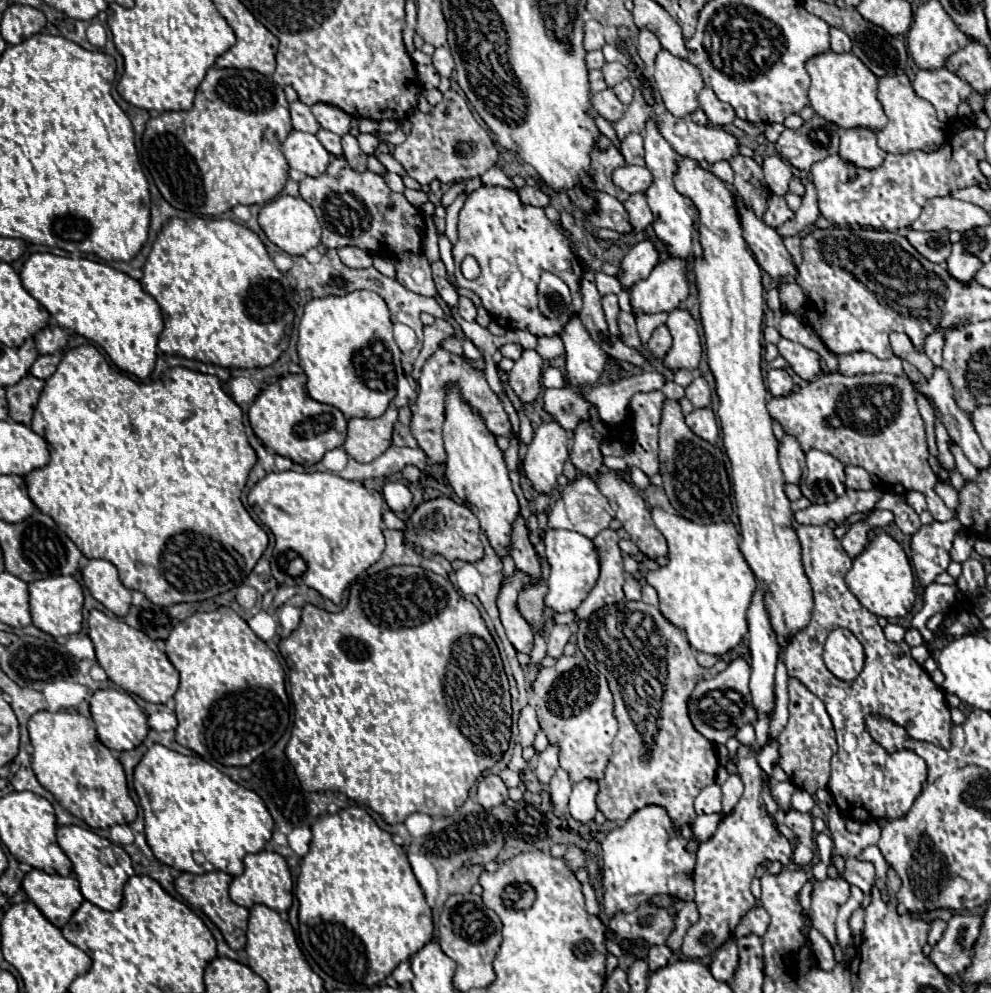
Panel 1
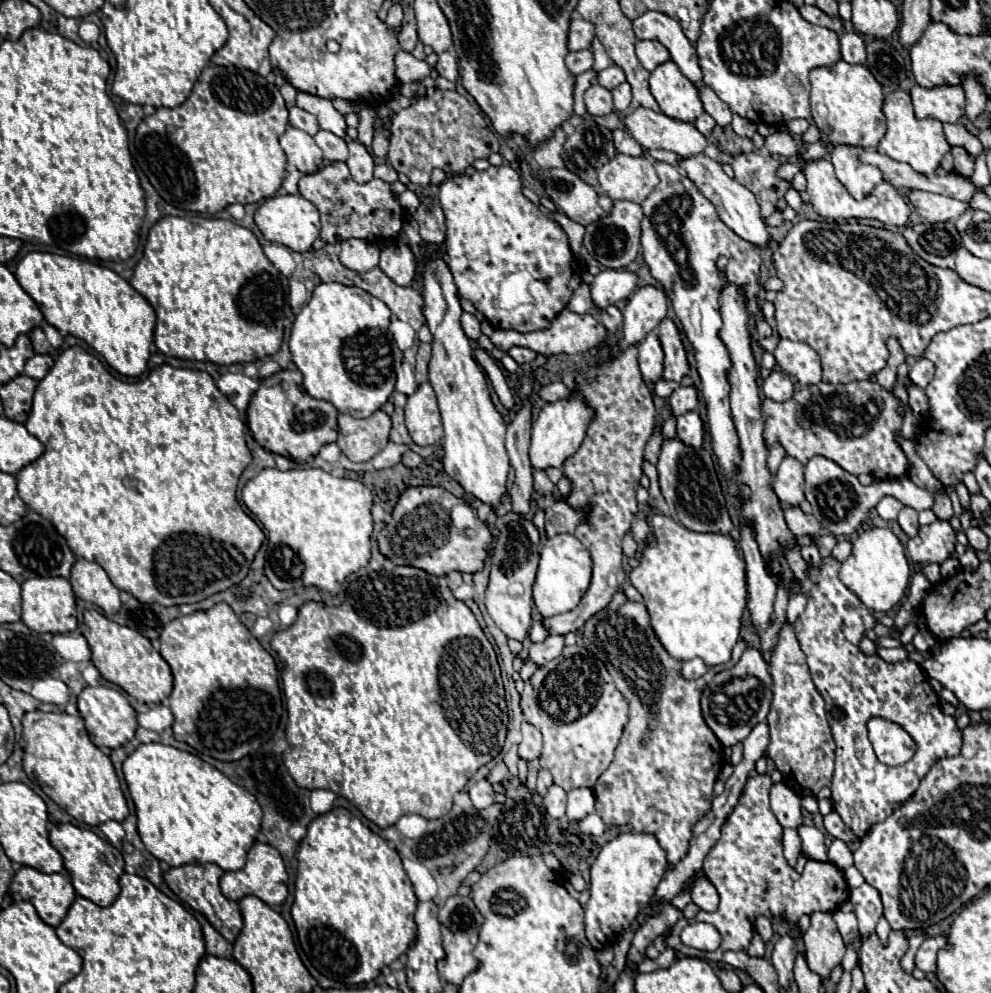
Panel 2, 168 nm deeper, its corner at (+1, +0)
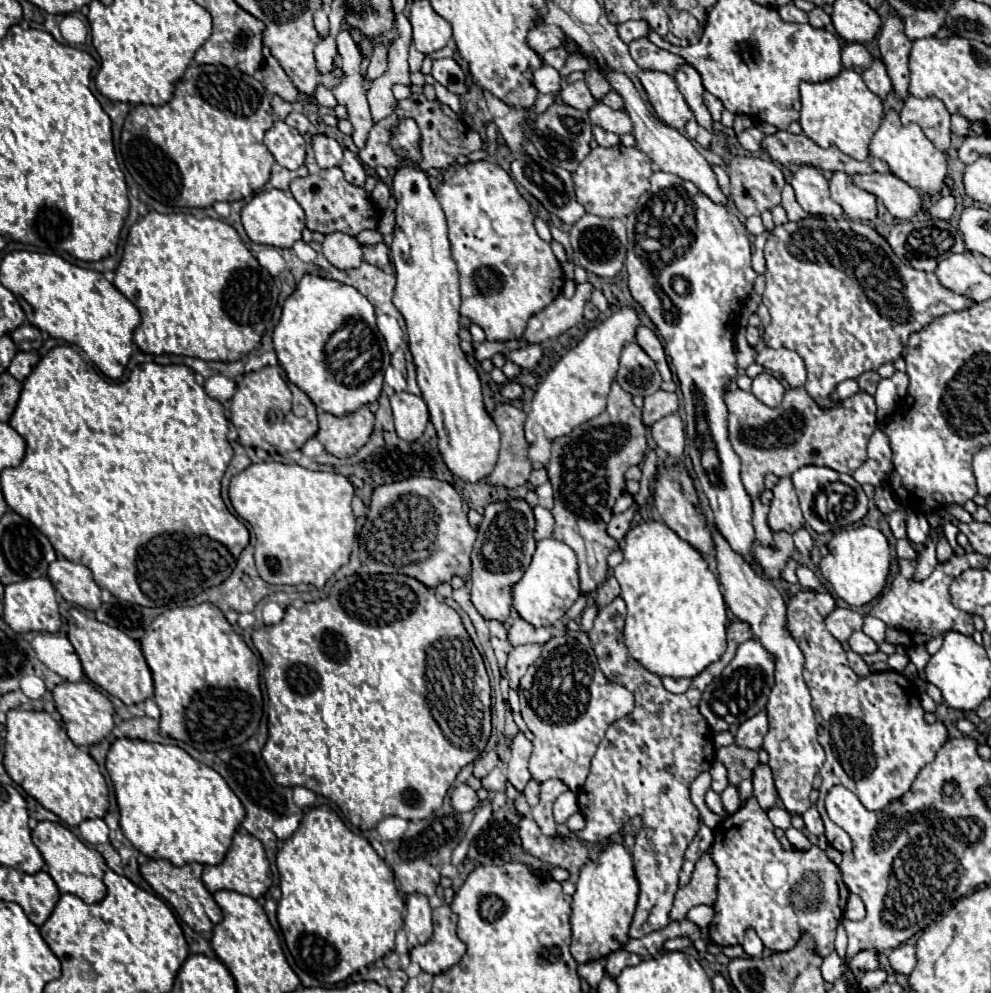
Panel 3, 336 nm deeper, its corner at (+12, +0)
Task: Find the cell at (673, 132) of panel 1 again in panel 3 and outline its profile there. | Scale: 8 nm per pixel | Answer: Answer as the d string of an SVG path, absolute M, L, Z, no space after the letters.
M598 102L594 108L590 108L588 114L590 114L592 124L596 124L608 132L614 132L618 136L634 132L632 118L624 110L612 110L612 108L604 106L602 102Z

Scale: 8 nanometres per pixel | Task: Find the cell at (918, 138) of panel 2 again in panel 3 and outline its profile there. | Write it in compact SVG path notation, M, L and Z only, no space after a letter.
M890 108L884 114L884 120L882 120L878 132L874 134L872 142L870 142L870 156L876 156L882 162L886 162L890 166L892 174L896 174L900 180L908 182L910 186L914 186L922 194L924 192L926 194L938 194L944 186L946 156L940 150L936 150L936 146L924 136L924 132L918 124L904 126L894 108Z

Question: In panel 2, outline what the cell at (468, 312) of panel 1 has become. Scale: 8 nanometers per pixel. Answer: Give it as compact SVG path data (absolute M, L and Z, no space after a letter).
M463 314L463 318L461 318L461 324L463 324L463 330L465 330L465 334L471 338L471 340L477 340L479 336L481 336L481 324L479 324L479 320L473 316L473 314Z

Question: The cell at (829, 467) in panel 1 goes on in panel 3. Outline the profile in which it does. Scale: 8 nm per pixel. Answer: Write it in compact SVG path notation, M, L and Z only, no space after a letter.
M802 466L792 476L796 494L800 498L800 508L804 514L806 524L816 530L818 534L828 534L840 528L846 528L858 520L862 520L868 512L868 498L862 490L862 486L850 476L840 474L836 470L830 470L826 466Z

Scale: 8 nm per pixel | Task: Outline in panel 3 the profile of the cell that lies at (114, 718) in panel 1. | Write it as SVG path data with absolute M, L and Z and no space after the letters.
M62 682L52 690L56 708L64 720L66 732L76 746L92 746L102 742L114 730L114 708L112 702L94 688L90 682Z

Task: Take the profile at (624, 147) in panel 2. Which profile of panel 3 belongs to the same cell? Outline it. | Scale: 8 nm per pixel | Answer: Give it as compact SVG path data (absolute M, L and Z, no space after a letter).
M594 126L594 128L592 128L592 134L594 134L594 138L596 138L596 142L598 142L600 146L606 146L606 148L610 148L610 146L616 146L616 144L620 144L620 138L618 138L616 134L612 134L612 132L606 132L606 130L602 130L600 126Z

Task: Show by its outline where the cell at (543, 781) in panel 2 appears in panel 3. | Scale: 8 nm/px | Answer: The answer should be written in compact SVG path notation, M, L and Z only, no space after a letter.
M530 780L528 786L524 788L524 796L526 796L526 800L528 800L530 806L538 804L538 794L540 794L540 784L534 782L534 780Z

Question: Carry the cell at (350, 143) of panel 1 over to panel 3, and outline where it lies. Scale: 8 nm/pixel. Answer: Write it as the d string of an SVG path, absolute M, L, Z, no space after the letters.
M344 150L344 158L342 158L340 168L342 168L342 172L344 172L346 182L350 182L350 184L354 184L354 186L364 186L366 172L364 172L364 166L362 166L362 162L358 160L358 154L356 154L356 152Z

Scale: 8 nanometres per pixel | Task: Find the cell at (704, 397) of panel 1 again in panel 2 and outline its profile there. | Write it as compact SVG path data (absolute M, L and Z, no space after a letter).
M693 386L687 388L677 388L671 396L669 396L669 408L675 416L685 414L689 410L697 408L697 390Z

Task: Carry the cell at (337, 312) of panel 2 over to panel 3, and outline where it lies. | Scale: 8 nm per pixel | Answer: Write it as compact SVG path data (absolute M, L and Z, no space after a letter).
M306 274L300 280L296 292L286 300L282 318L274 328L272 338L276 356L288 380L304 390L316 408L322 408L334 416L346 416L378 400L384 384L384 338L376 328L374 306L356 288L336 280L324 280L320 276Z

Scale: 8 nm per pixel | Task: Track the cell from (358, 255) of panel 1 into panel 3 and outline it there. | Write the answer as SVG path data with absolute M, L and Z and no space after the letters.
M342 232L326 234L322 244L322 254L340 270L352 270L362 264L362 244Z

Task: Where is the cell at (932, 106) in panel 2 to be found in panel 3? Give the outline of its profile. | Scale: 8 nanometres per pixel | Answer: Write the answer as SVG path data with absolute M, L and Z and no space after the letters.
M908 96L900 110L900 118L904 124L916 122L940 152L950 148L950 112L940 98Z

